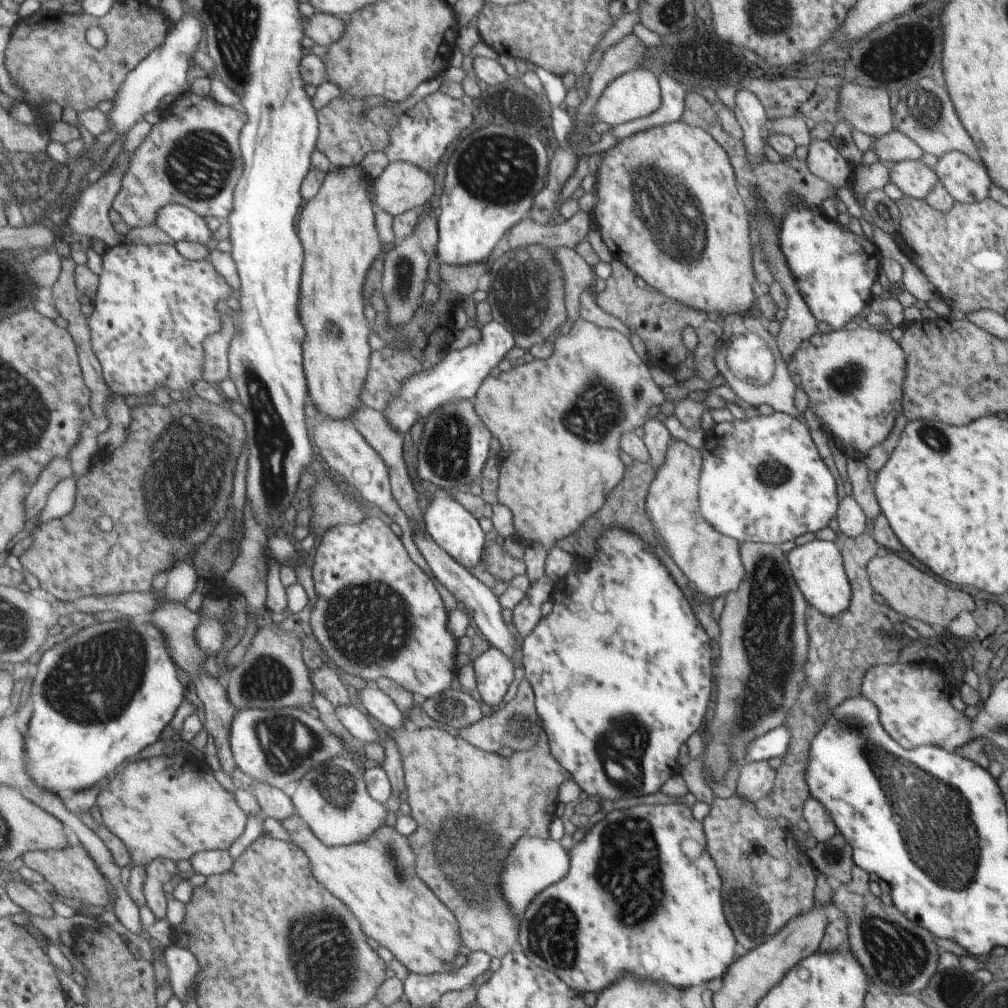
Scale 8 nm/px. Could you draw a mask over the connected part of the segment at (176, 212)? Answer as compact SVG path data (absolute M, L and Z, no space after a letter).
M177 203L162 206L162 209L158 210L155 227L165 232L177 243L193 241L207 244L213 234L203 216L192 208Z

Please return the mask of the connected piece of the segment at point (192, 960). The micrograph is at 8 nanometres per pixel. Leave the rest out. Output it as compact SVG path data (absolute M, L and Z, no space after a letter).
M176 944L167 948L166 959L171 969L171 984L169 985L172 996L184 1003L194 976L197 976L202 966L193 952Z

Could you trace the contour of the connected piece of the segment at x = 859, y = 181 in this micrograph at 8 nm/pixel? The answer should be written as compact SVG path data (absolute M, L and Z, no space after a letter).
M884 163L857 164L851 174L852 180L849 187L856 202L863 203L869 191L883 190L888 184L887 174L888 166Z

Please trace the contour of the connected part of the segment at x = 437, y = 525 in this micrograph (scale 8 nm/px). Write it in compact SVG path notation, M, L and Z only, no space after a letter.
M437 487L428 498L428 504L422 513L425 532L433 542L445 550L448 555L467 570L480 562L482 556L483 532L477 520L467 512L455 499L454 494Z

